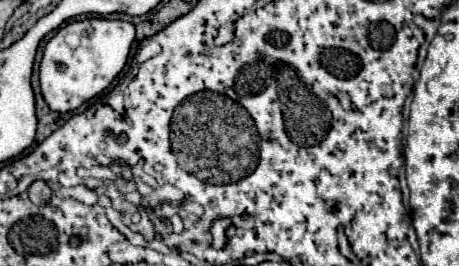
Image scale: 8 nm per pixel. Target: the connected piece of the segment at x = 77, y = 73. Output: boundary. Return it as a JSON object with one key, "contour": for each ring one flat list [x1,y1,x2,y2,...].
{"contour":[[88,18,82,22,70,22,60,28,48,40,40,62,40,90,50,110,76,110,86,100,106,90,128,60,134,34,136,30,130,22,108,18]]}

